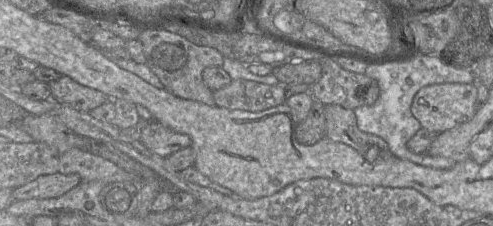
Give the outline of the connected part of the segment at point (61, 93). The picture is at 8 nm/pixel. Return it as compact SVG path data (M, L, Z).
M61 75L49 84L51 98L61 104L89 113L102 105L108 97L99 90L83 86L68 76Z

